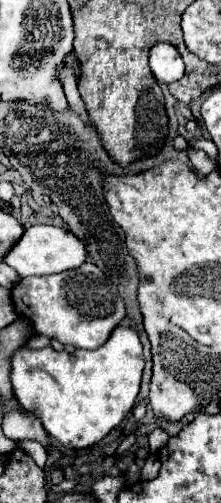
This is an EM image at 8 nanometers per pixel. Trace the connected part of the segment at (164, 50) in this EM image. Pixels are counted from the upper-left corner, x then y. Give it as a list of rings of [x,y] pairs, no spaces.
[[[167,42],[155,44],[151,48],[149,68],[151,68],[153,76],[157,78],[157,82],[163,82],[163,84],[171,84],[185,74],[185,66],[183,66],[183,60],[181,60],[177,48]]]

